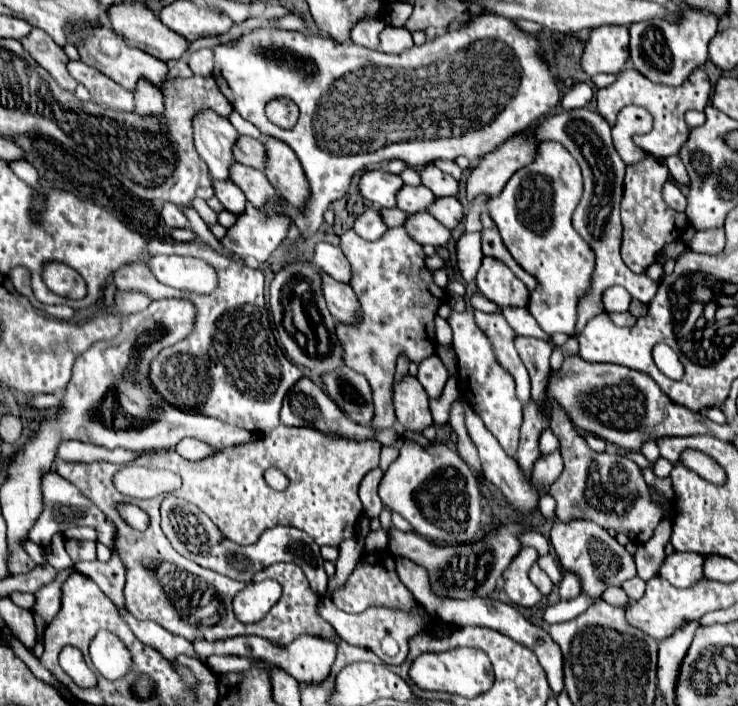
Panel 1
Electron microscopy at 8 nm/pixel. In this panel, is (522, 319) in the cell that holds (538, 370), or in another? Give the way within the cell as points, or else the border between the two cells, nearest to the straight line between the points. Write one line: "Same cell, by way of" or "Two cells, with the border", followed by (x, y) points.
Two cells, with the border (517, 335), (547, 339), (548, 343), (552, 346), (553, 350)

